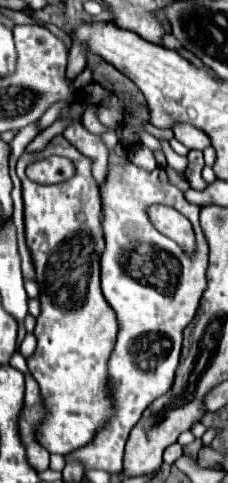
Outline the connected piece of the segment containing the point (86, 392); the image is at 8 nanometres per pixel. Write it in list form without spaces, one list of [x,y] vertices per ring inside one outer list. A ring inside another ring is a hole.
[[[57,136],[55,140],[51,140],[41,152],[37,152],[37,156],[31,156],[29,152],[25,152],[21,156],[21,160],[17,160],[17,176],[21,178],[23,182],[23,202],[25,202],[25,236],[27,236],[27,246],[31,250],[31,256],[33,256],[33,262],[35,262],[35,272],[37,272],[37,284],[39,284],[39,290],[41,290],[41,314],[37,318],[37,326],[35,326],[35,338],[37,338],[37,352],[27,360],[27,366],[29,366],[29,372],[33,374],[33,378],[39,382],[41,386],[41,394],[45,398],[45,404],[47,404],[47,420],[39,426],[39,442],[49,450],[49,452],[59,452],[59,454],[71,454],[87,444],[91,444],[95,440],[95,436],[109,424],[111,416],[115,416],[115,400],[113,400],[113,392],[111,392],[111,384],[109,384],[109,376],[107,376],[107,356],[111,356],[111,348],[115,346],[115,336],[119,332],[119,322],[115,320],[115,312],[113,308],[109,308],[103,292],[101,292],[101,284],[99,284],[99,276],[101,276],[101,268],[99,268],[99,254],[103,254],[103,228],[101,228],[101,194],[99,194],[99,186],[95,182],[95,178],[91,176],[91,166],[93,166],[93,160],[83,156],[75,146],[71,146],[63,136]],[[53,154],[59,154],[59,156],[65,156],[69,158],[71,162],[75,162],[75,168],[77,168],[77,174],[67,180],[67,182],[59,182],[59,184],[51,184],[51,186],[41,186],[37,182],[31,182],[27,176],[25,176],[25,166],[33,160],[41,160],[41,158],[47,158],[47,156],[53,156]]]

